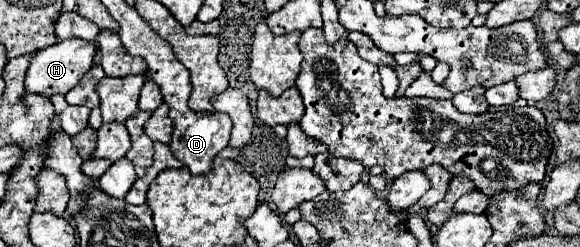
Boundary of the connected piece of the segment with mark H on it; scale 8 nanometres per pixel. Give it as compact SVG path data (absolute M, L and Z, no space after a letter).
M65 39L47 49L41 49L31 59L31 65L25 75L25 89L29 93L39 93L45 97L51 97L55 93L65 95L79 83L81 75L85 75L85 71L93 67L93 57L95 57L95 45L81 39Z

